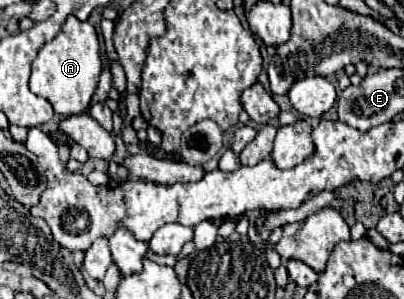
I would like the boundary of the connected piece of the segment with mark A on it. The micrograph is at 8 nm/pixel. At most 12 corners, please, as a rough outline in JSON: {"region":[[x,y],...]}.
{"region":[[68,16],[32,64],[30,90],[60,116],[98,86],[96,28]]}

